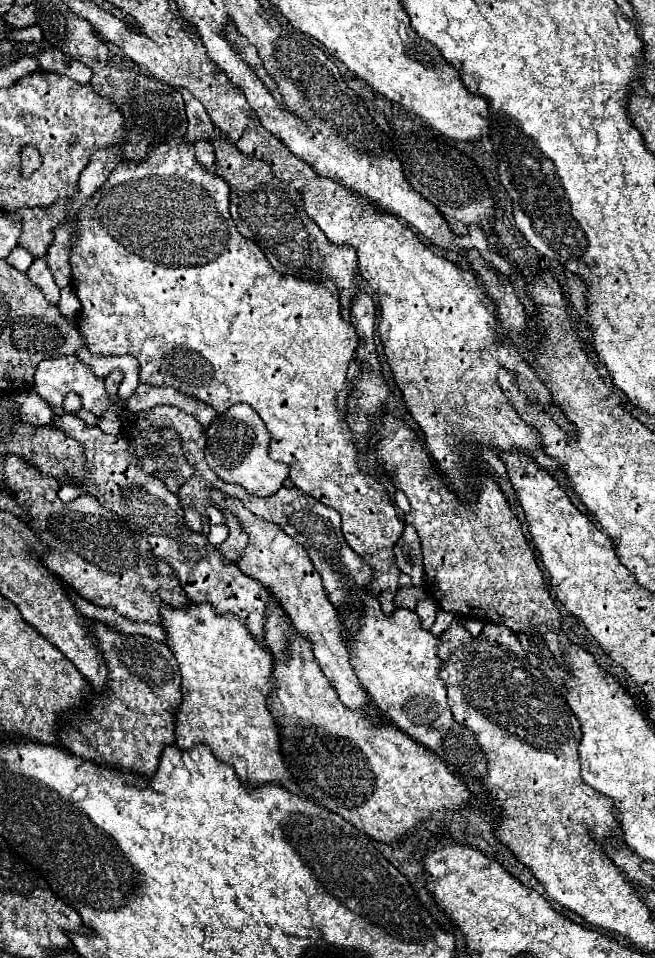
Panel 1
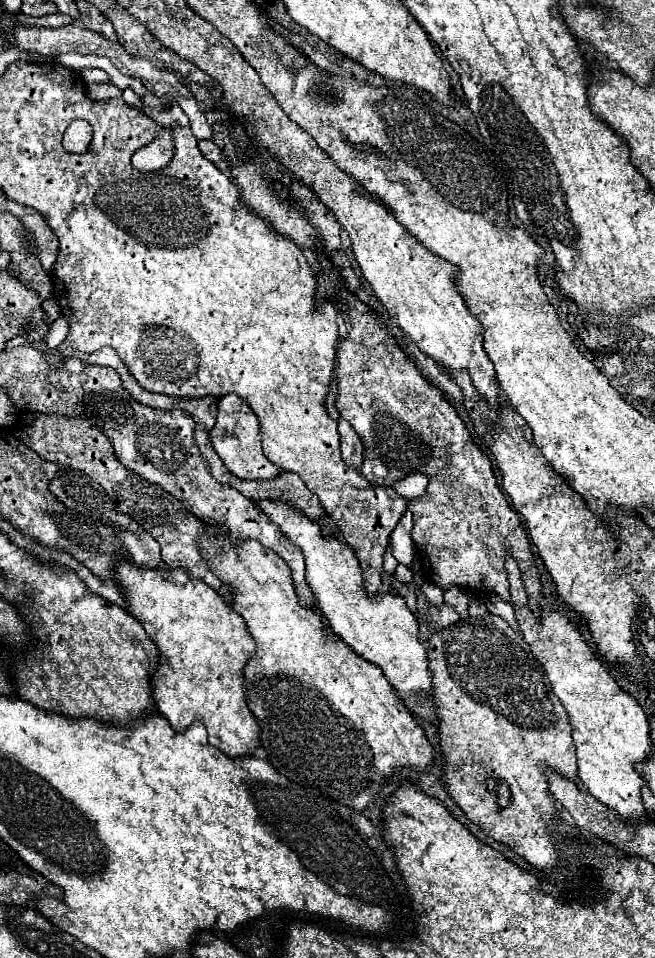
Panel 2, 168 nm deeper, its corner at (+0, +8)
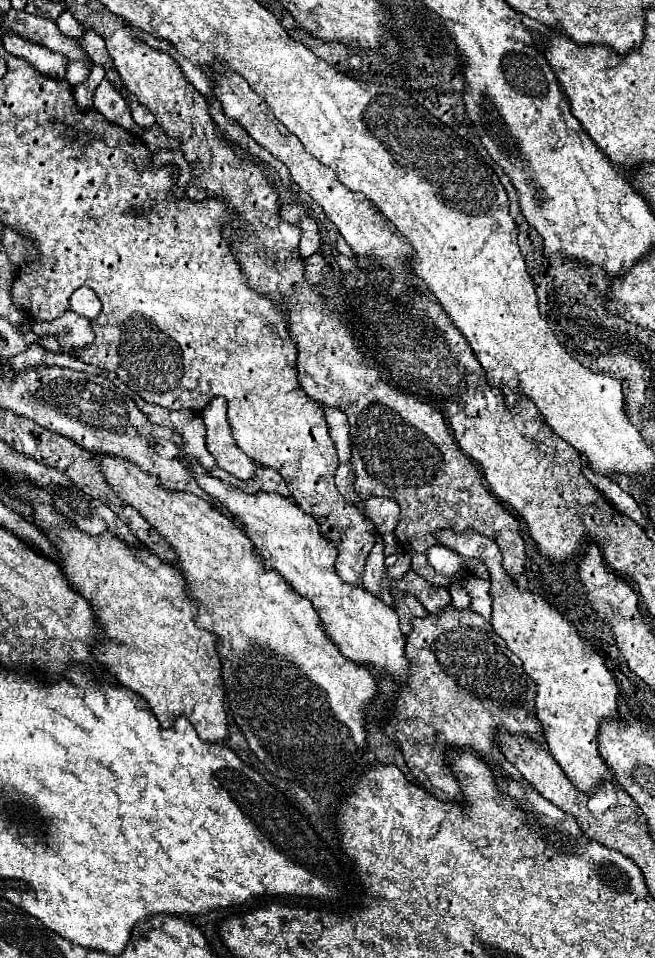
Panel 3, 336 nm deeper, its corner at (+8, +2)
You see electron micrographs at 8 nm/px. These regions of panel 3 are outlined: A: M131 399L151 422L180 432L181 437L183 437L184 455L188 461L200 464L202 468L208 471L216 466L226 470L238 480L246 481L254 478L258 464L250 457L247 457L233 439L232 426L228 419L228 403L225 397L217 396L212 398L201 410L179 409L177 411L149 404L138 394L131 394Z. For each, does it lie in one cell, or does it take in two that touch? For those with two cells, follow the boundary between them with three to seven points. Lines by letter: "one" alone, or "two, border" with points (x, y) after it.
A: two, border (201, 410), (202, 422), (205, 426), (206, 450), (213, 458), (215, 465)

